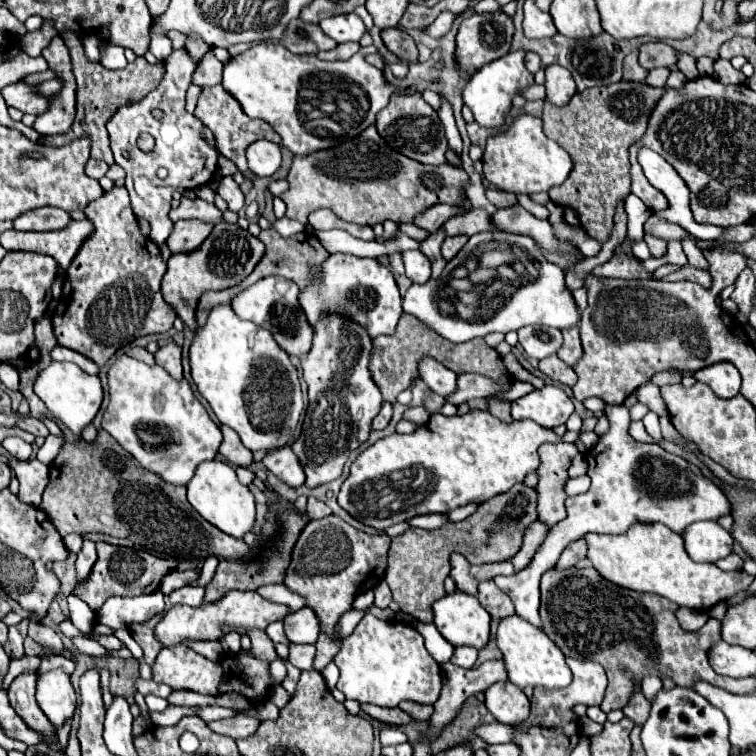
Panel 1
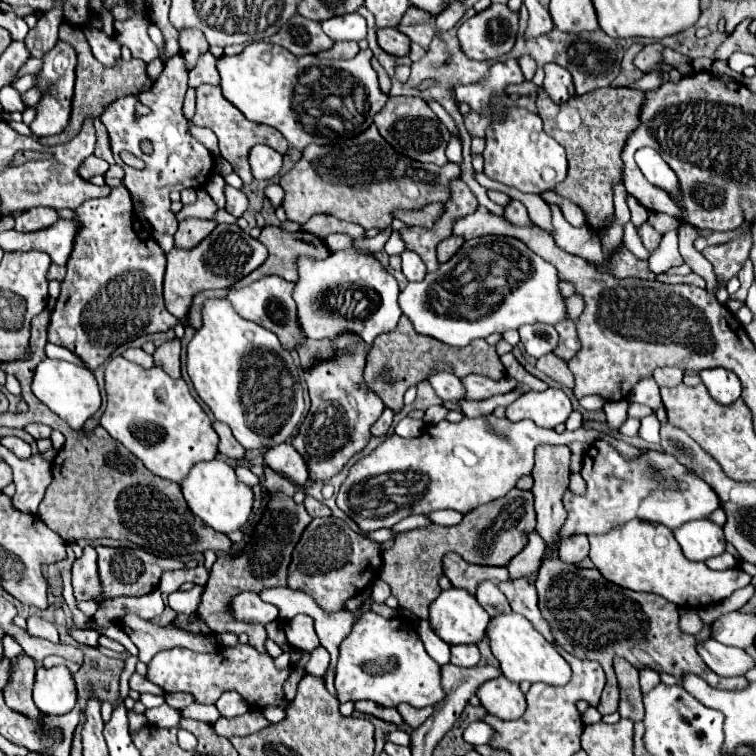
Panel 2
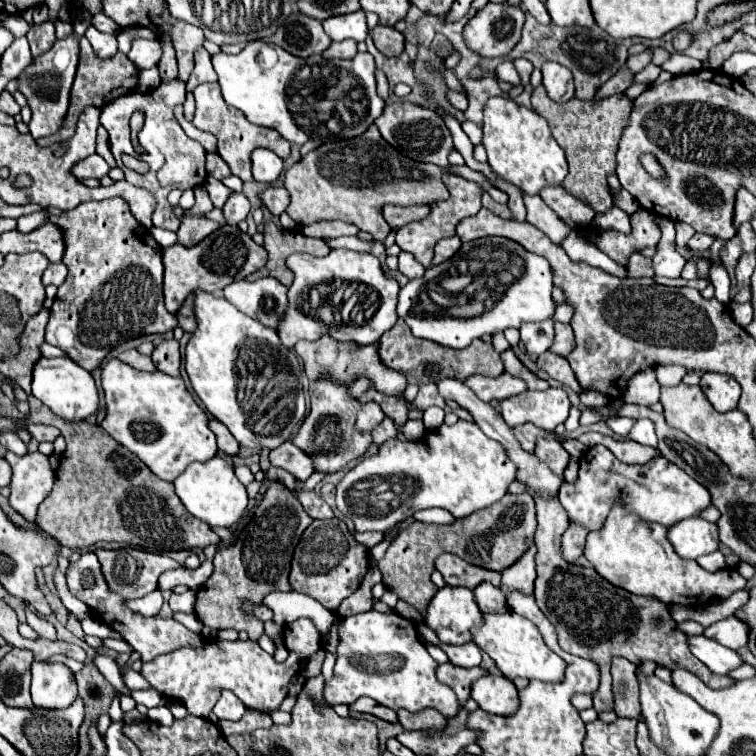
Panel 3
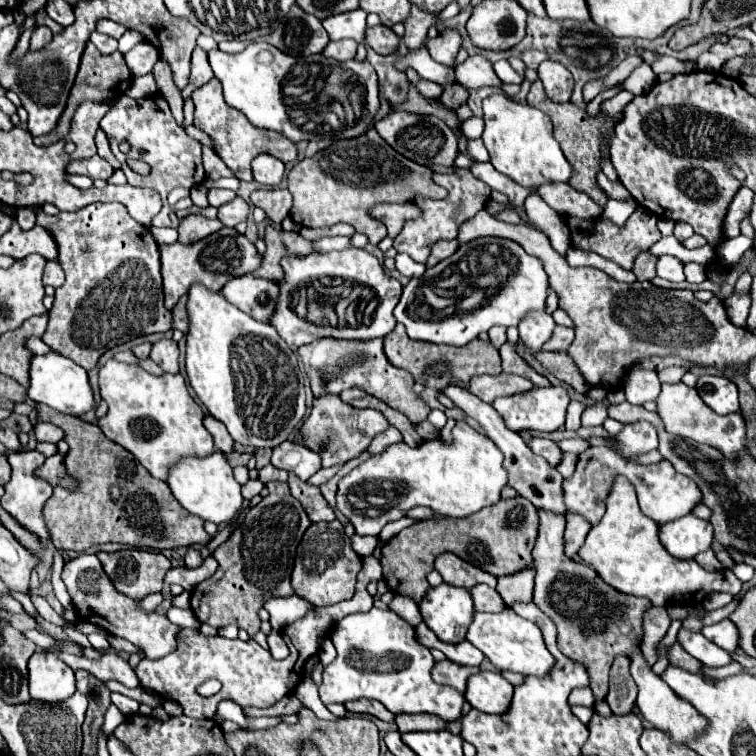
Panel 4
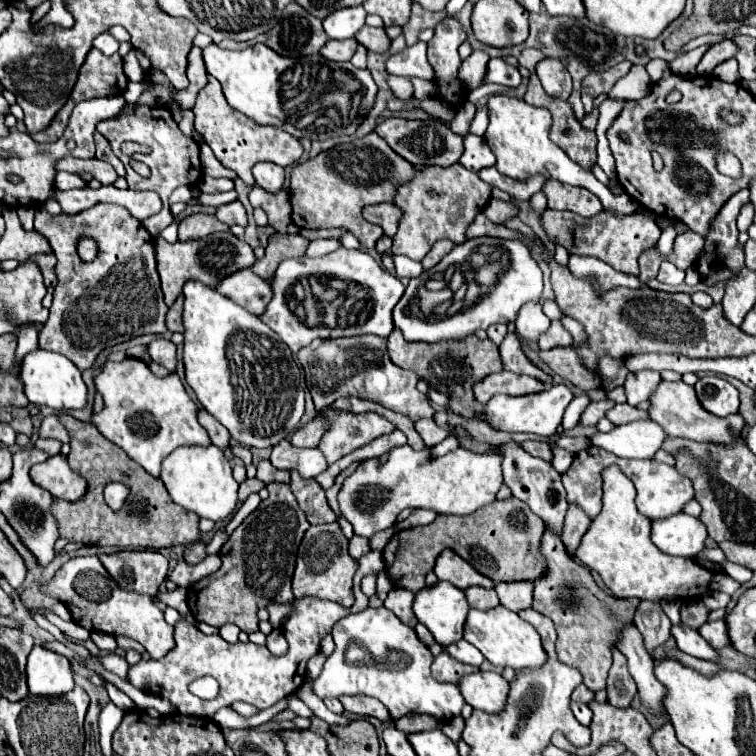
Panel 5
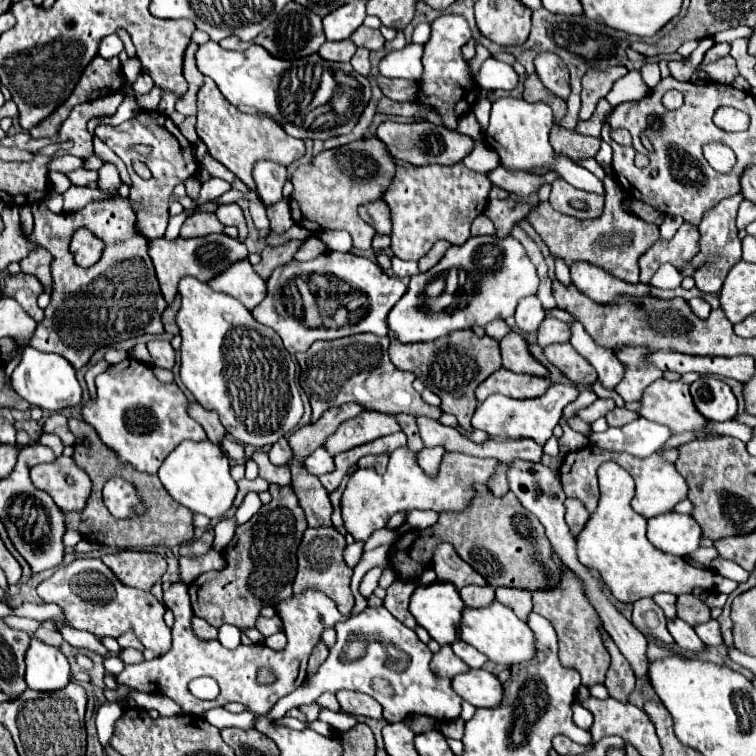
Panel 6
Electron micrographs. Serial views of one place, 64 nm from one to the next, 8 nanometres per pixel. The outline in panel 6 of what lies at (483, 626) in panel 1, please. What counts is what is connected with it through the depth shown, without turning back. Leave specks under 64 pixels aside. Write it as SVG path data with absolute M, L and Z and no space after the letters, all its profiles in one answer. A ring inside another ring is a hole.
M432 582L428 586L420 586L410 598L412 616L440 646L448 646L460 640L458 626L464 608L466 606L456 586L448 582Z

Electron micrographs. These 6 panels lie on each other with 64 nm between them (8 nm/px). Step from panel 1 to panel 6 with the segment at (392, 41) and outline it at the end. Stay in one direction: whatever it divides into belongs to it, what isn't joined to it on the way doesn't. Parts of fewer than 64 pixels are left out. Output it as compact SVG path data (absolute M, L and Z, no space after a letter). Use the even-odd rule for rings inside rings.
M360 26L352 36L350 40L356 44L356 46L364 46L368 50L382 50L386 40L382 36L380 30L374 30L374 28L366 28L366 26Z

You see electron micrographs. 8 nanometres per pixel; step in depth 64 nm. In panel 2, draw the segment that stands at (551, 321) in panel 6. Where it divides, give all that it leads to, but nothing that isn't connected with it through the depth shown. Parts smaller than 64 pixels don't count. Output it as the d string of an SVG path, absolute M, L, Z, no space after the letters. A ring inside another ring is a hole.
M566 320L564 324L556 324L556 330L560 334L560 344L556 346L554 354L560 356L562 360L570 362L578 350L580 350L580 340L578 340L578 332L576 332L576 324L572 320Z

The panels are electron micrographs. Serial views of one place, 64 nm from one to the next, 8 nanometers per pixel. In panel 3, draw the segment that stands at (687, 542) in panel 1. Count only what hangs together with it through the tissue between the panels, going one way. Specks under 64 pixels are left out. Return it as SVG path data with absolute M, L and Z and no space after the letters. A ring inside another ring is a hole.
M696 516L694 520L682 520L676 528L668 528L668 538L676 552L686 560L696 560L704 554L718 550L718 526Z

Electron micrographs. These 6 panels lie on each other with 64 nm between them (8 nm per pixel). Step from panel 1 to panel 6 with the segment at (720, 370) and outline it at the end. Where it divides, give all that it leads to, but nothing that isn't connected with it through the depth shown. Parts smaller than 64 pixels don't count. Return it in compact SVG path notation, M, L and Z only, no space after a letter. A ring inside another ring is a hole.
M704 376L692 382L690 392L696 408L704 418L714 422L724 422L736 416L738 400L724 380L716 376Z

